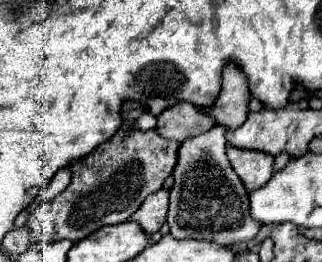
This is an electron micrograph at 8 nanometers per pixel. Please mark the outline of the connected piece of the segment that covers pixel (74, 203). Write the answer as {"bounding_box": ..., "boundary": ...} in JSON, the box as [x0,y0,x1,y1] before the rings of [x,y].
{"bounding_box":[28,122,180,244],"boundary":[[[124,122],[122,130],[118,130],[112,140],[100,144],[90,156],[76,162],[72,166],[72,182],[68,188],[52,202],[38,206],[32,218],[28,218],[32,244],[56,242],[62,238],[78,242],[100,226],[126,222],[140,208],[146,196],[162,188],[164,180],[176,166],[180,142],[162,138],[154,128],[146,132],[128,132],[130,124],[132,122]]]}

